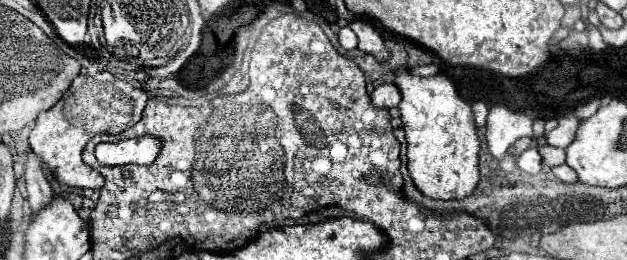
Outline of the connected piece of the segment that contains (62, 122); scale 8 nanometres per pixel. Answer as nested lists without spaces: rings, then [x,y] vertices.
[[[62,96],[52,106],[52,110],[38,114],[36,126],[32,128],[28,142],[30,142],[32,150],[42,158],[42,162],[48,166],[48,170],[58,178],[60,184],[98,190],[104,186],[104,176],[82,160],[82,150],[92,138],[94,138],[94,132],[88,126],[76,126],[72,122],[72,118],[68,118],[68,108],[66,108],[64,96]]]

